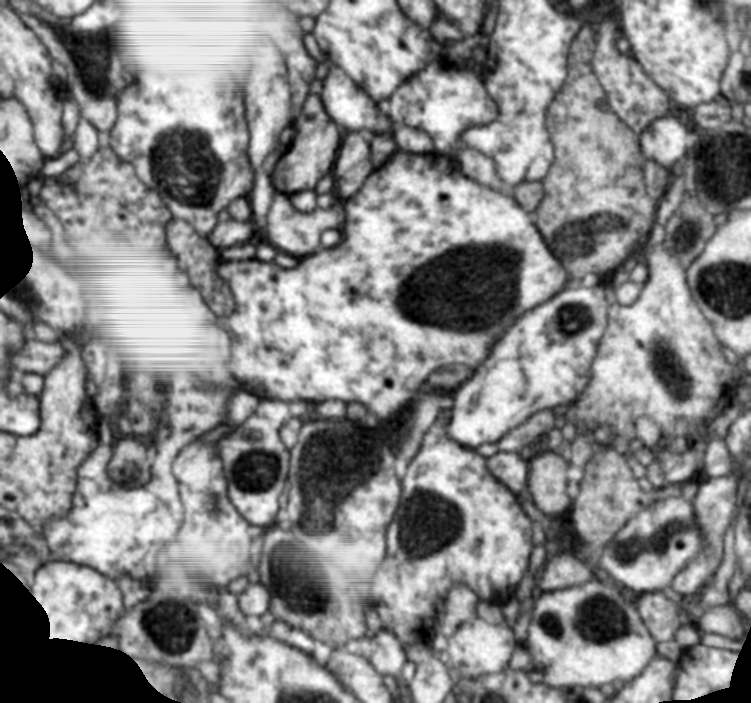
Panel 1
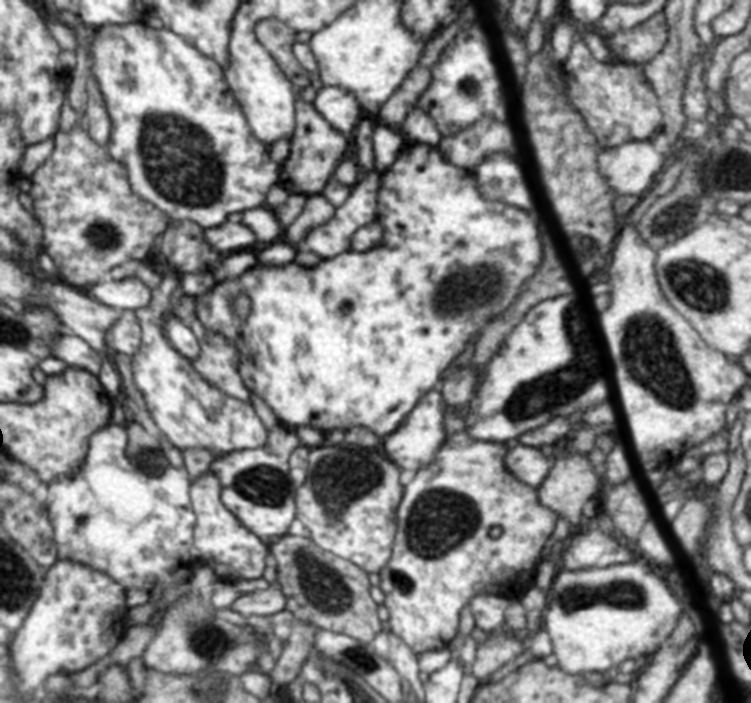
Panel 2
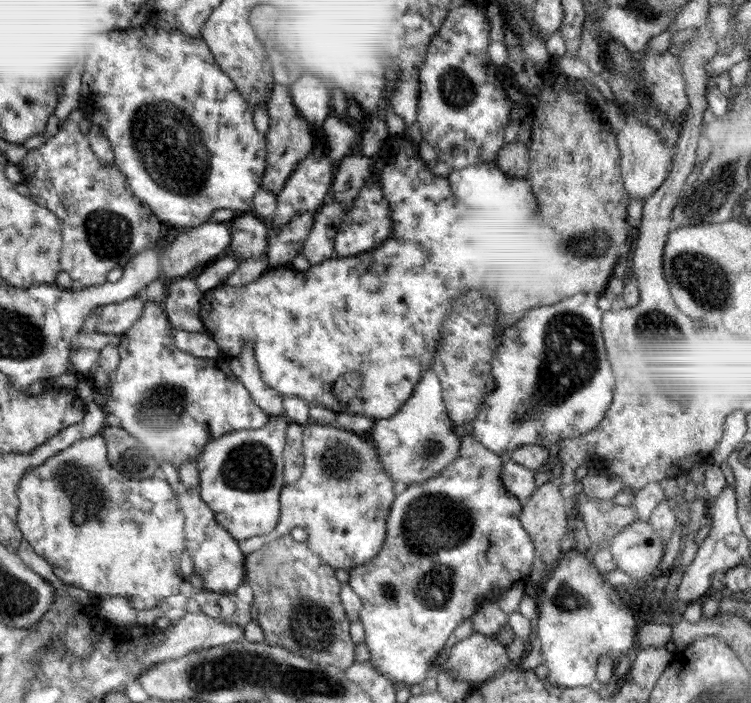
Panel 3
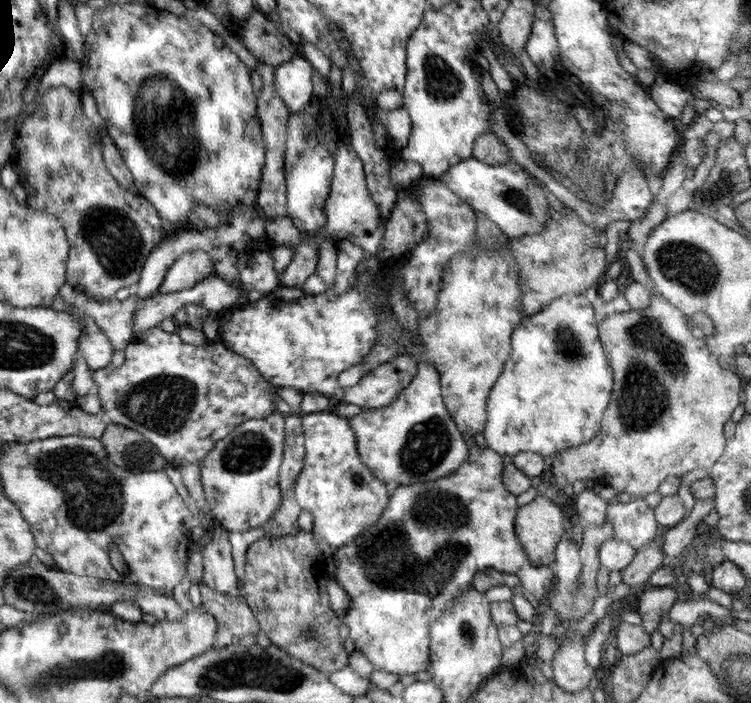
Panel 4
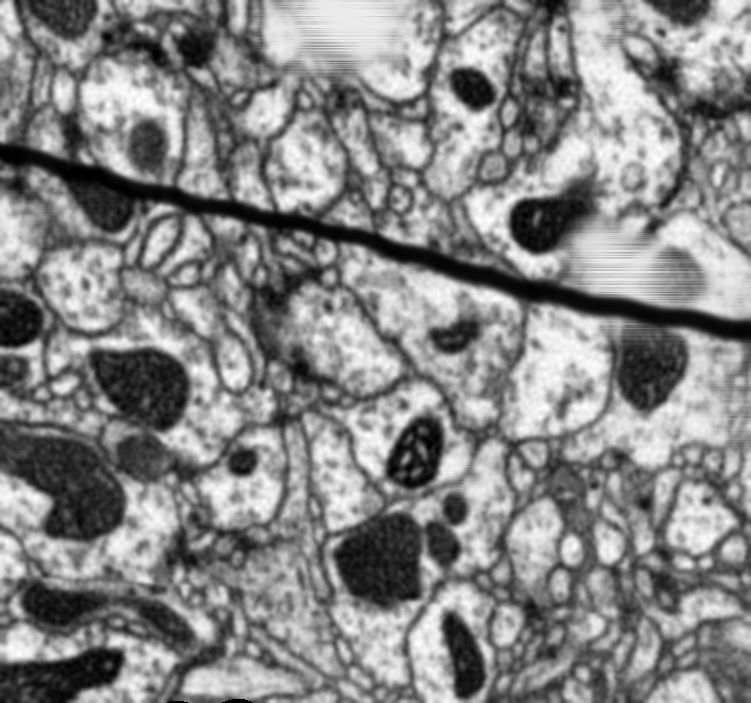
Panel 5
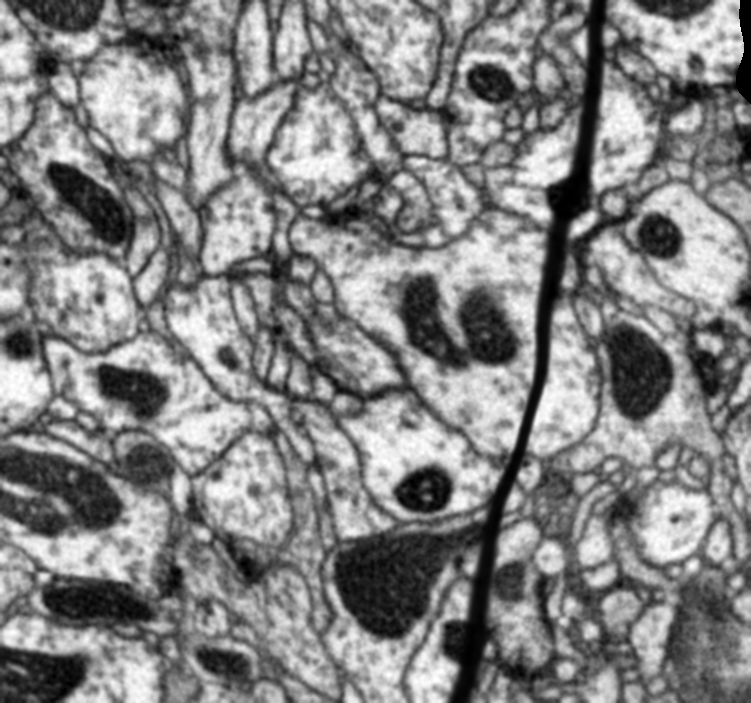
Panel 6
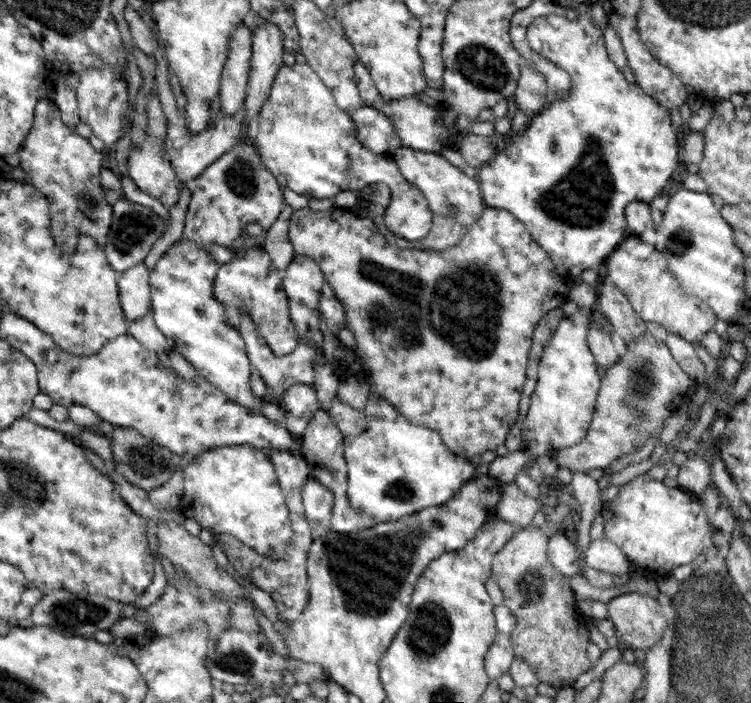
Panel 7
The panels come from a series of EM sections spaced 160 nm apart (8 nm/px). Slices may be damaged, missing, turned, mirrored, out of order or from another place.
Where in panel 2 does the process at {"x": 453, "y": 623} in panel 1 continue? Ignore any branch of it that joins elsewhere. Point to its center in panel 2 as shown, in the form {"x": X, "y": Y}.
{"x": 488, "y": 610}

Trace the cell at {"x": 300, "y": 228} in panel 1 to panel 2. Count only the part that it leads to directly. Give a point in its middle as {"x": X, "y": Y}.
{"x": 332, "y": 238}

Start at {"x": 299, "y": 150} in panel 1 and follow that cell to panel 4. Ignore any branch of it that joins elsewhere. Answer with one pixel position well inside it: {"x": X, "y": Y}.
{"x": 274, "y": 117}

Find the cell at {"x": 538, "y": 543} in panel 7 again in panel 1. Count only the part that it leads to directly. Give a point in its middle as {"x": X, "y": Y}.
{"x": 547, "y": 477}

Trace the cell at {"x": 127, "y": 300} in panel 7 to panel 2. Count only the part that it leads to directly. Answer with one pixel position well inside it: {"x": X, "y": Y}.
{"x": 232, "y": 236}

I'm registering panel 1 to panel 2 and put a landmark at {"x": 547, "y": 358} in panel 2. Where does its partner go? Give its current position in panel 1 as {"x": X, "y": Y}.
{"x": 531, "y": 364}

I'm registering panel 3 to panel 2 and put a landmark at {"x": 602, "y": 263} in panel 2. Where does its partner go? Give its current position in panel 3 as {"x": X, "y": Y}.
{"x": 627, "y": 254}

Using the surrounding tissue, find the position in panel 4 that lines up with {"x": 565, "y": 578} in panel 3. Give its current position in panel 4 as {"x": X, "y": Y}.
{"x": 562, "y": 572}

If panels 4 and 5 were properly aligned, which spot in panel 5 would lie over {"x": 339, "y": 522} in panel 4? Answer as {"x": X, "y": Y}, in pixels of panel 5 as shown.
{"x": 342, "y": 526}

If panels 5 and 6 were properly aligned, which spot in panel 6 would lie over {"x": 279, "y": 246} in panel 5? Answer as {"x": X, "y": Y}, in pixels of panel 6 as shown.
{"x": 275, "y": 269}

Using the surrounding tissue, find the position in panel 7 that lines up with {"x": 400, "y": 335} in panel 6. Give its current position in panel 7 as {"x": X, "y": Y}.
{"x": 392, "y": 341}

